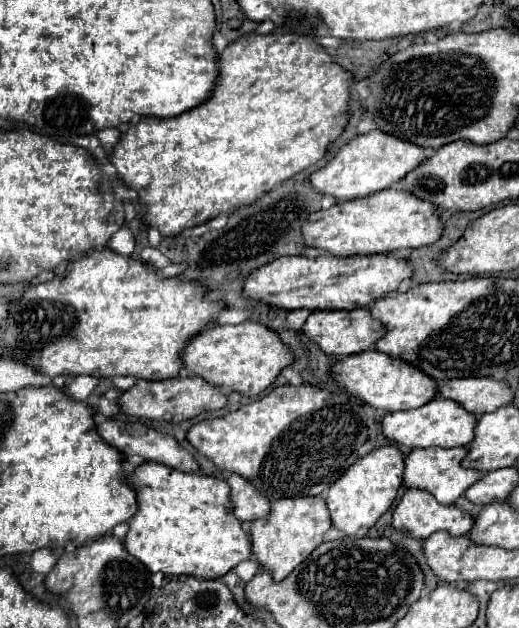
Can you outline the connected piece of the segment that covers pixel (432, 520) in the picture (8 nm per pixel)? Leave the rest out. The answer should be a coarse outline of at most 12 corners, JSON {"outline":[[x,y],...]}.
{"outline":[[407,490],[391,526],[417,540],[443,530],[465,536],[473,518],[441,506],[425,490]]}

